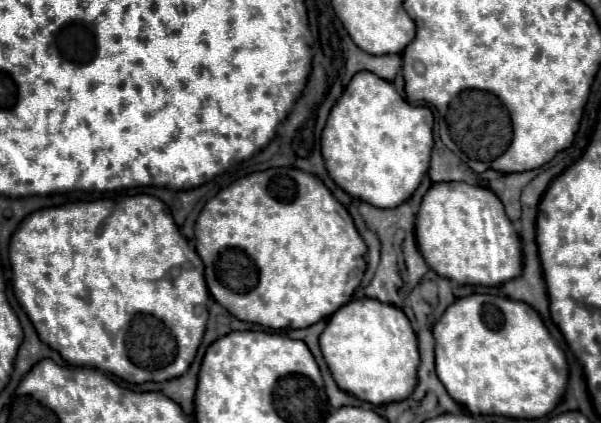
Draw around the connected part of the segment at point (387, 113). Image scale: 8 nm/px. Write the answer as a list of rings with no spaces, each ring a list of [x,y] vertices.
[[[361,71],[351,79],[341,99],[331,109],[327,127],[323,129],[323,135],[321,135],[321,151],[323,151],[329,177],[351,197],[383,209],[397,207],[399,203],[405,203],[413,195],[423,175],[428,172],[431,147],[433,147],[431,109],[425,105],[407,103],[389,81],[369,71]]]

